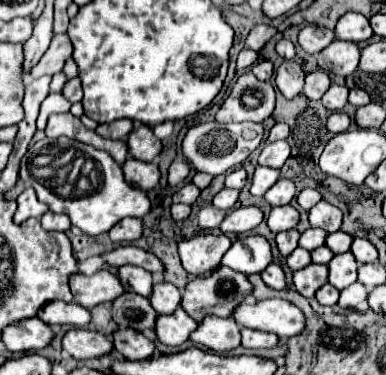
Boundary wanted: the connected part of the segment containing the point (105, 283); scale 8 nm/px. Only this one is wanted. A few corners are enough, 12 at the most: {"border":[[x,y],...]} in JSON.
{"border":[[109,270],[75,274],[75,302],[87,310],[125,294]]}

